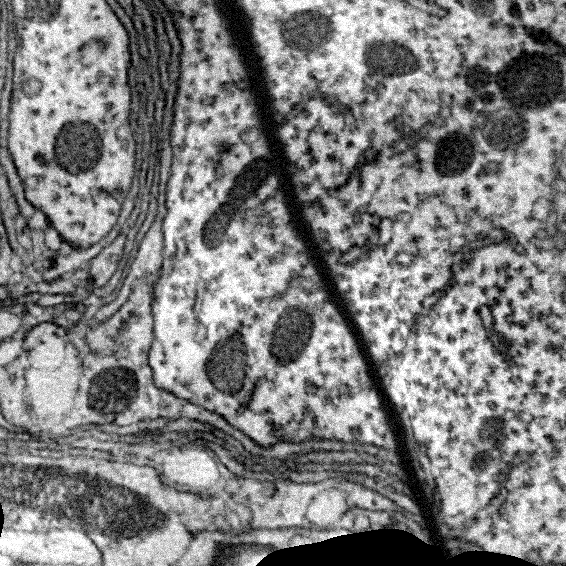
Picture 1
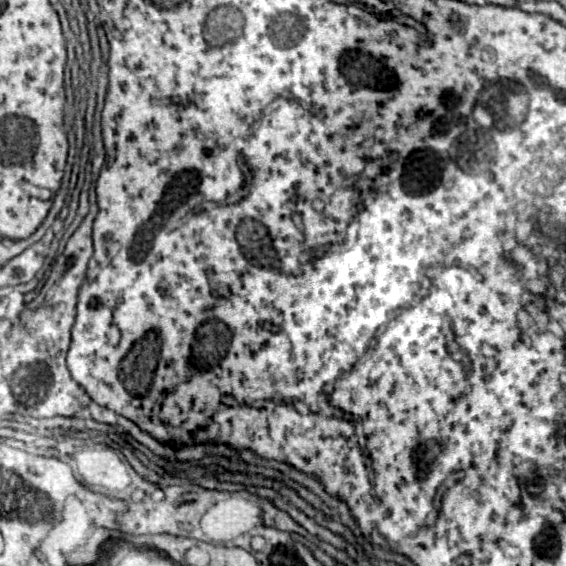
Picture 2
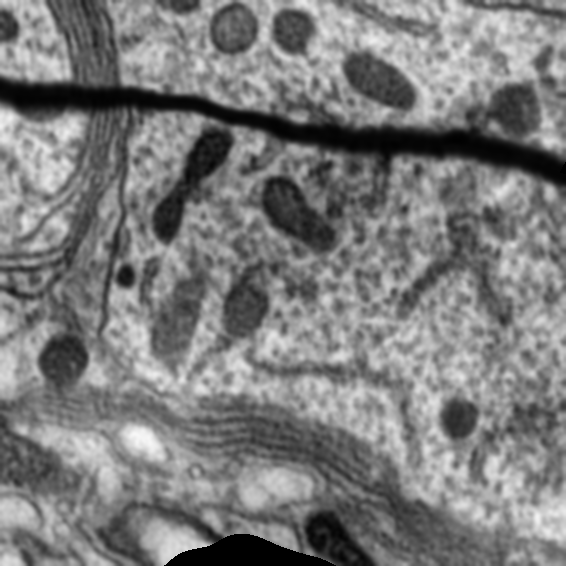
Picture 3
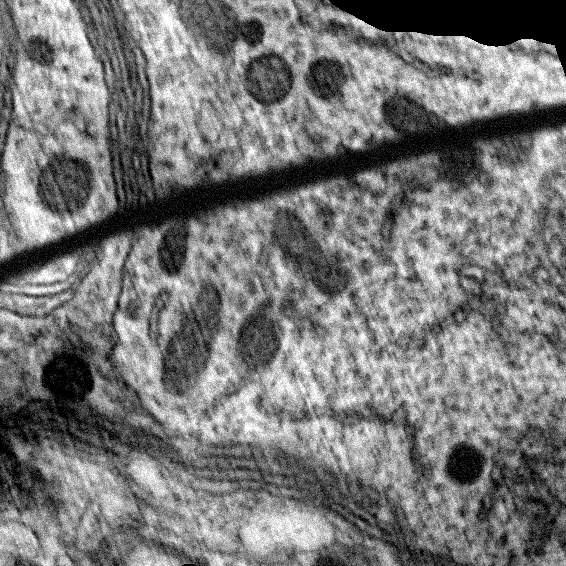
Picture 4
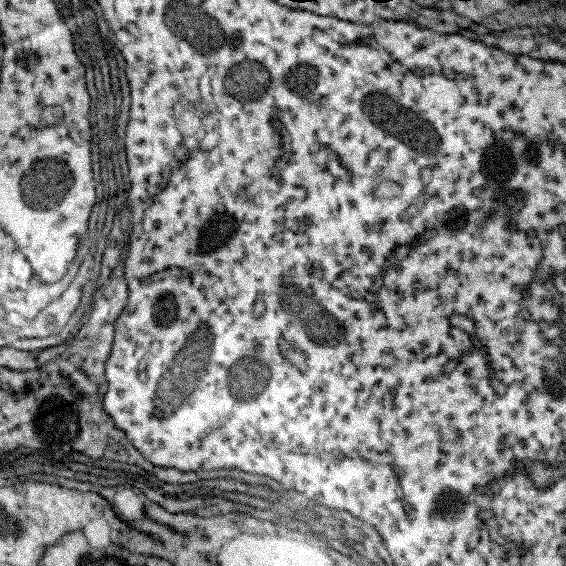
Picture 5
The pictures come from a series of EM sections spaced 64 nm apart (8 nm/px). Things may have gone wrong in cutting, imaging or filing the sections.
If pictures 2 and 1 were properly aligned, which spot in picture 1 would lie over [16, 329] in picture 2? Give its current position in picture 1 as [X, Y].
[95, 332]

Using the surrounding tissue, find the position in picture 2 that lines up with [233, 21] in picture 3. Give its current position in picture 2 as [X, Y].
[222, 20]

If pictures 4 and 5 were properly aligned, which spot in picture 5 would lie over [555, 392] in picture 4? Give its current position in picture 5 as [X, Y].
[543, 439]

